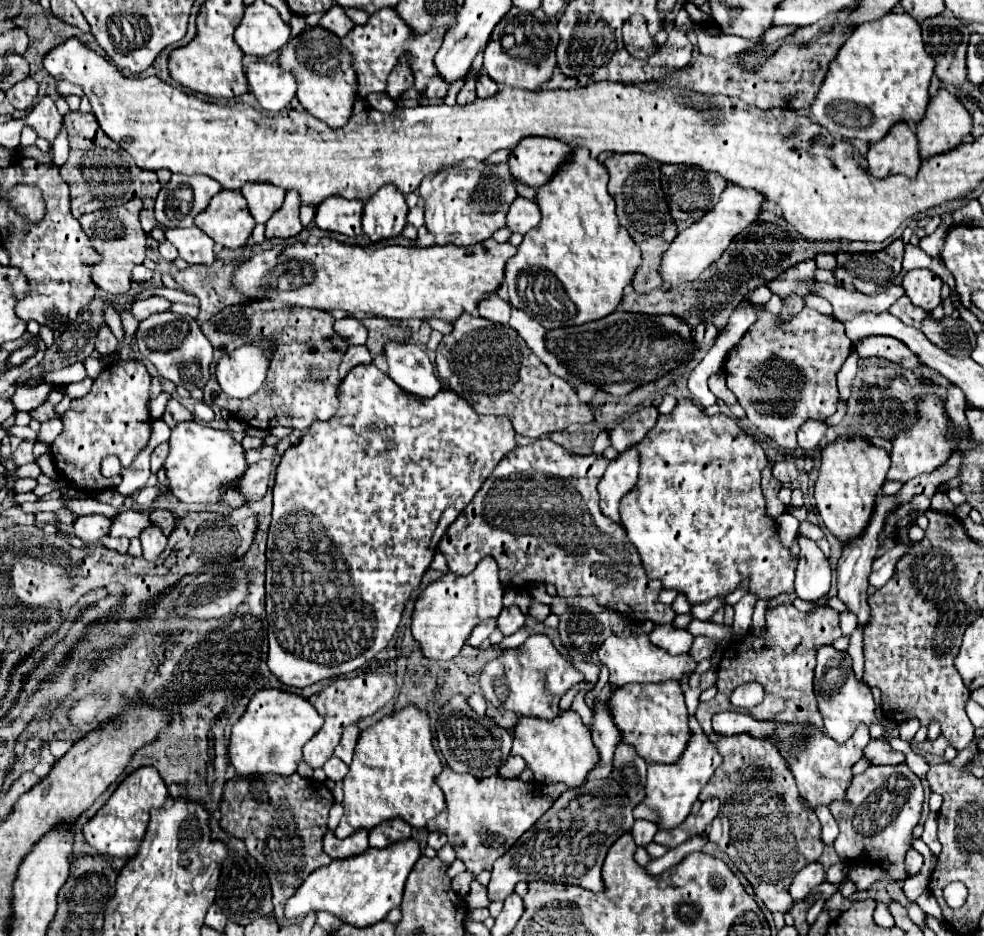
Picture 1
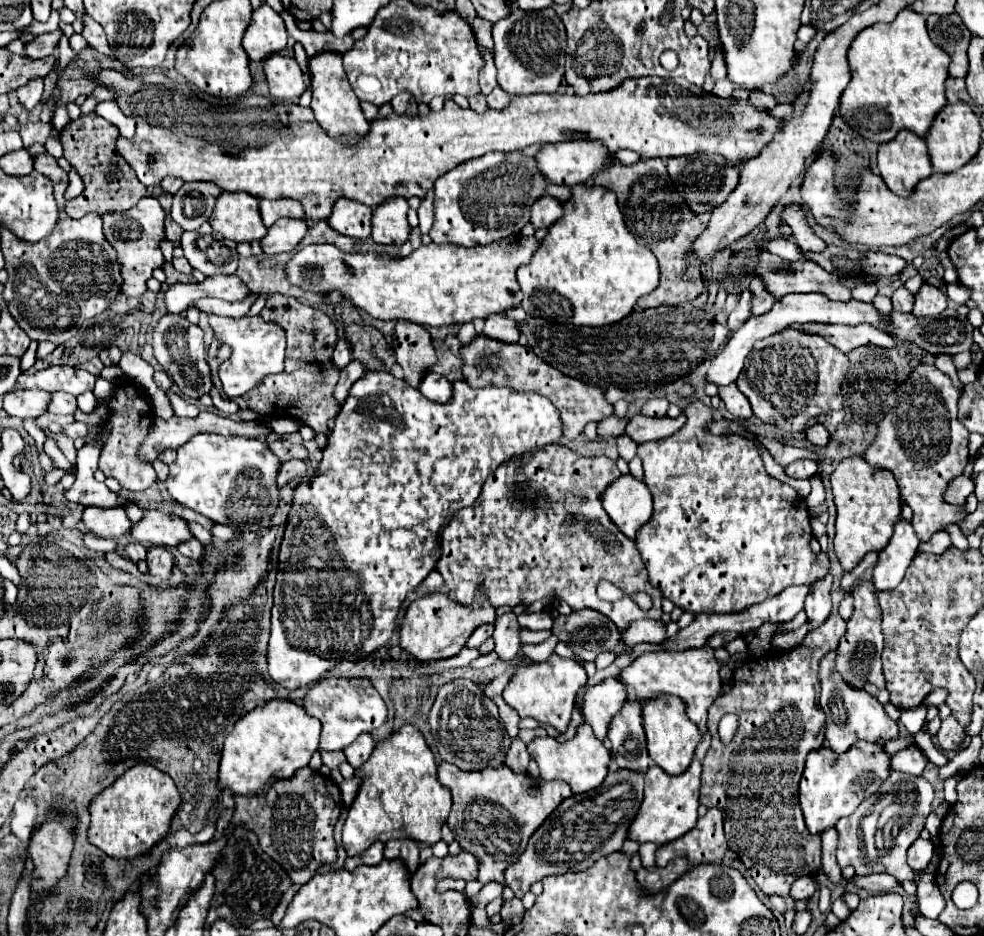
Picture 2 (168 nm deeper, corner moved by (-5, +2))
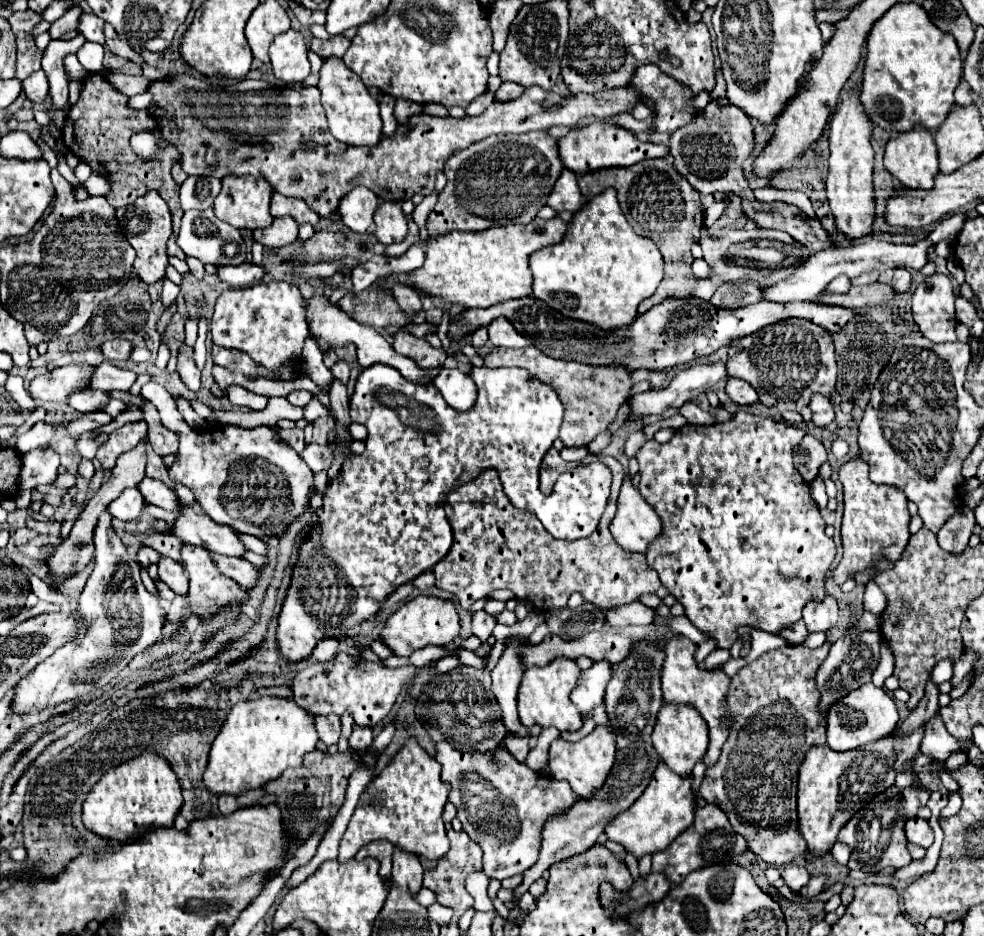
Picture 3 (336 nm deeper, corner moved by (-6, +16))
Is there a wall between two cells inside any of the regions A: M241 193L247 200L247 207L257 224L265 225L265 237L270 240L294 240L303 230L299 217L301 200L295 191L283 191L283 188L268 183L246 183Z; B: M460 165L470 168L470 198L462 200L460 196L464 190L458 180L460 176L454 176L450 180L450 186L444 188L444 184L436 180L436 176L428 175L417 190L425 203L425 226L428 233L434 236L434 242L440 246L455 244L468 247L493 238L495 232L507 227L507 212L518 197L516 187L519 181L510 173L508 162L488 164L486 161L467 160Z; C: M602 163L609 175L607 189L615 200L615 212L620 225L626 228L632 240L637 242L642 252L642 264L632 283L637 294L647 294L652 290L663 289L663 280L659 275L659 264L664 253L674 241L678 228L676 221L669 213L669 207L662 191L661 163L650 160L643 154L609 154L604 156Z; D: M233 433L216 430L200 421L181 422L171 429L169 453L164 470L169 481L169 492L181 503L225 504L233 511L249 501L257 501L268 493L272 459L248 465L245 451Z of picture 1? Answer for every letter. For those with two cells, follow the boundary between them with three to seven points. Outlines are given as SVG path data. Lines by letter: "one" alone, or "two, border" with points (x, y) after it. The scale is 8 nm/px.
A: two, border (286, 191), (280, 207), (265, 222), (265, 225)
B: one
C: one
D: two, border (249, 465), (236, 483), (236, 488), (247, 500)

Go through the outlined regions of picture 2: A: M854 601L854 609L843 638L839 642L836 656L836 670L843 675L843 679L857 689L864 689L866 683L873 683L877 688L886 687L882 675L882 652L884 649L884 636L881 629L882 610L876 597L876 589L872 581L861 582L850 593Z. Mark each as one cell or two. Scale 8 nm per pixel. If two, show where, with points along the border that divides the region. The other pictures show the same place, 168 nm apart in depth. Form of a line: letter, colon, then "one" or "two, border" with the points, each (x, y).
A: one

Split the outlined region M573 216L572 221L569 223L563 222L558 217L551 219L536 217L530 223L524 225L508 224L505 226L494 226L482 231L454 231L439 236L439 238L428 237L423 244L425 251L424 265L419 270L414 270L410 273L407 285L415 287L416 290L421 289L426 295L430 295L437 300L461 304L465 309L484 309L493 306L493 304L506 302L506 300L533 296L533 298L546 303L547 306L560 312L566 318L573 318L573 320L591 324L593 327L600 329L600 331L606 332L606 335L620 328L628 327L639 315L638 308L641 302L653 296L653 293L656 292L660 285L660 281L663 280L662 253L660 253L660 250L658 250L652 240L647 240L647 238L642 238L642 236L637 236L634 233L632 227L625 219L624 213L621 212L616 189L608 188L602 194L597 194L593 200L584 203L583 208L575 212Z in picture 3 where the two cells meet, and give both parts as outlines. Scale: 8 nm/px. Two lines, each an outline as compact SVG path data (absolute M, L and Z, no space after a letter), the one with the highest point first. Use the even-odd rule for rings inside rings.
M616 189L597 194L573 216L559 244L530 256L533 298L608 335L632 324L641 302L656 292L663 280L663 256L652 240L634 233L621 212Z
M536 217L528 224L494 226L482 231L454 231L439 238L427 238L423 247L425 261L422 268L410 273L407 285L421 289L426 295L446 303L461 304L465 309L484 309L493 304L517 298L533 296L533 277L529 259L532 253L541 248L559 244L563 240L569 223L561 218L543 219Z

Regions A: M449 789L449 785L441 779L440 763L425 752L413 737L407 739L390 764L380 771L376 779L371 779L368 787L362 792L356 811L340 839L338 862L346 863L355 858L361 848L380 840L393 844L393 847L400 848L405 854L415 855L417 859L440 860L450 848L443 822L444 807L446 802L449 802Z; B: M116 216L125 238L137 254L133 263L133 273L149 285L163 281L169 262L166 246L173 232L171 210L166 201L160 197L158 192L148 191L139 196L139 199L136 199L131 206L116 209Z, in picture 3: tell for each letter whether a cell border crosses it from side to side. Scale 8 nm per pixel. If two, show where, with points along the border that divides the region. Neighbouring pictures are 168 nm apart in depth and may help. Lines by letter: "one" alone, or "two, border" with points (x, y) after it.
A: one
B: one

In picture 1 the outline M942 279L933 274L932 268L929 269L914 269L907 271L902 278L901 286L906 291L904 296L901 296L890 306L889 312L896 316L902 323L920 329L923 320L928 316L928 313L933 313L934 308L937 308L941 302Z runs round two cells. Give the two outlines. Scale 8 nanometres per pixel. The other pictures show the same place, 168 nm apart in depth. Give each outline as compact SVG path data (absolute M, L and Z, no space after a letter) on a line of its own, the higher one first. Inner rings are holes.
M932 268L907 271L901 286L906 291L912 304L923 308L926 313L933 313L941 302L942 279L933 274Z
M904 295L898 298L889 308L890 314L896 316L902 323L920 329L923 320L928 313L923 308L919 308L912 304L910 298Z

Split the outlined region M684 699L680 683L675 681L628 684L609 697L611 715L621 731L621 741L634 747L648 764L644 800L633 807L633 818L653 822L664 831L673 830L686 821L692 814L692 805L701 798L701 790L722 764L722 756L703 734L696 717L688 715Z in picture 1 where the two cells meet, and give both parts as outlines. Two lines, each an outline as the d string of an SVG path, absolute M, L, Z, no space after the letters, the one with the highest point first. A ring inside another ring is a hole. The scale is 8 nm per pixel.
M679 682L633 683L616 689L609 697L611 715L621 731L621 741L634 747L647 764L677 762L690 740L689 713Z
M695 716L689 717L689 726L691 729L690 740L677 762L648 764L644 800L633 807L635 820L648 820L648 822L656 824L660 828L659 830L664 831L677 828L692 814L692 805L701 798L701 790L704 789L716 768L722 764L722 756L718 754L716 746L703 734Z

